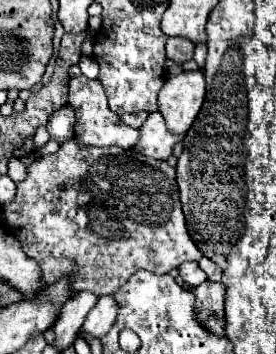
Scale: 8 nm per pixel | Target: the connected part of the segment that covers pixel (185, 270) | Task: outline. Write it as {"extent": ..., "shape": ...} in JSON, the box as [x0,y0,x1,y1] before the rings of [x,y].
{"extent":[180,262,206,288],"shape":[[[184,262],[180,268],[180,278],[190,286],[190,288],[196,288],[198,284],[206,282],[206,274],[200,270],[200,266],[196,262]]]}

